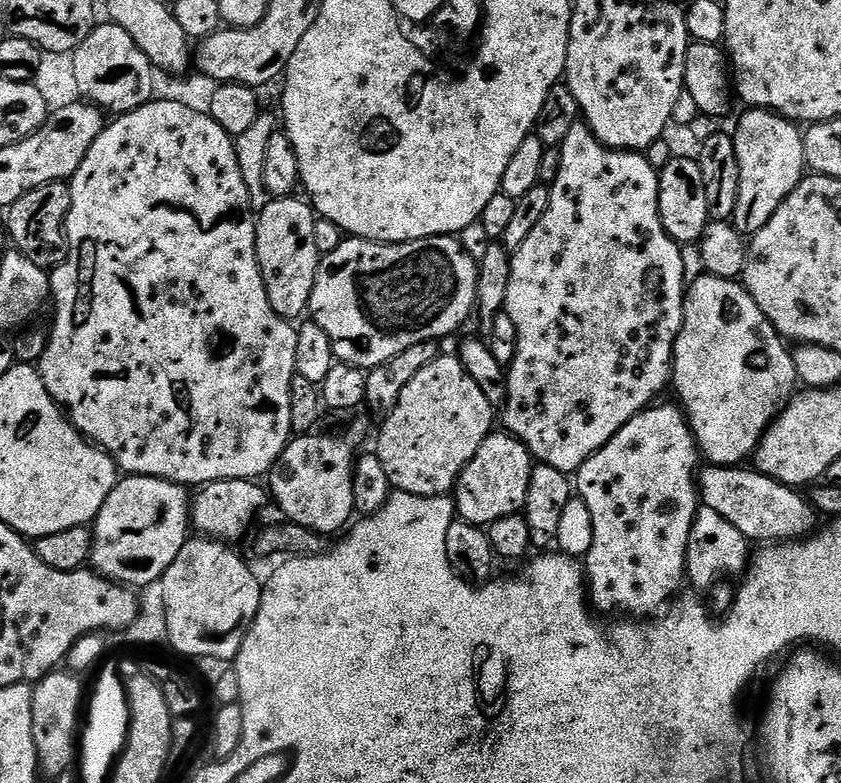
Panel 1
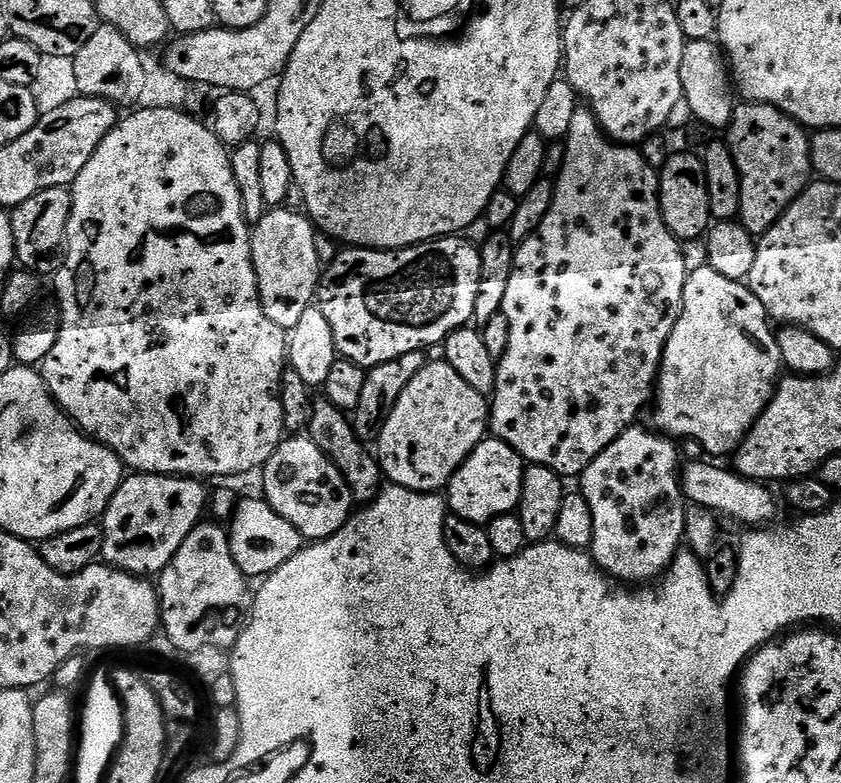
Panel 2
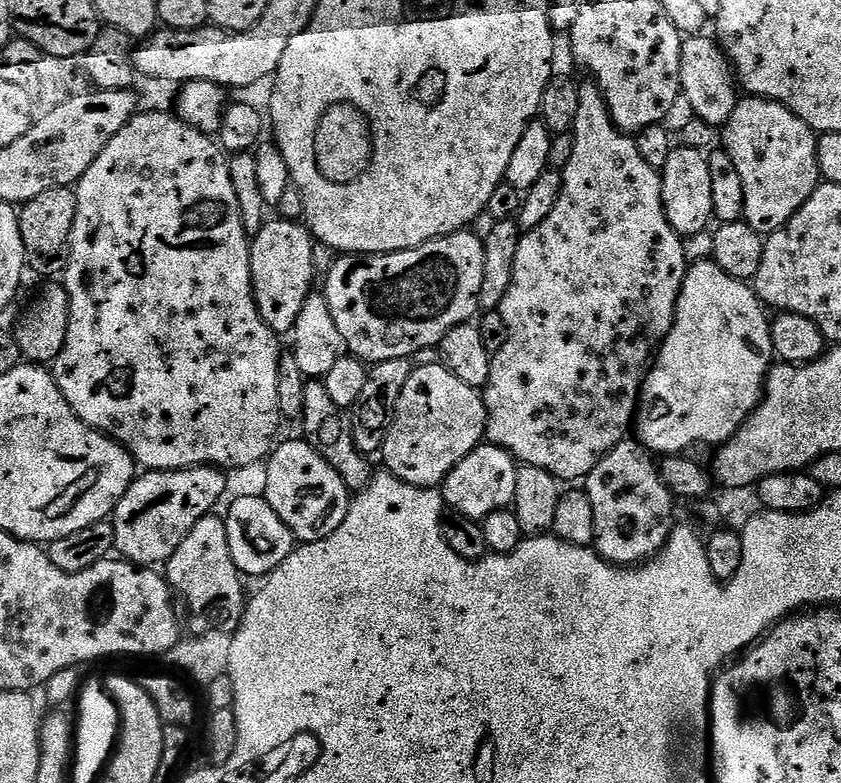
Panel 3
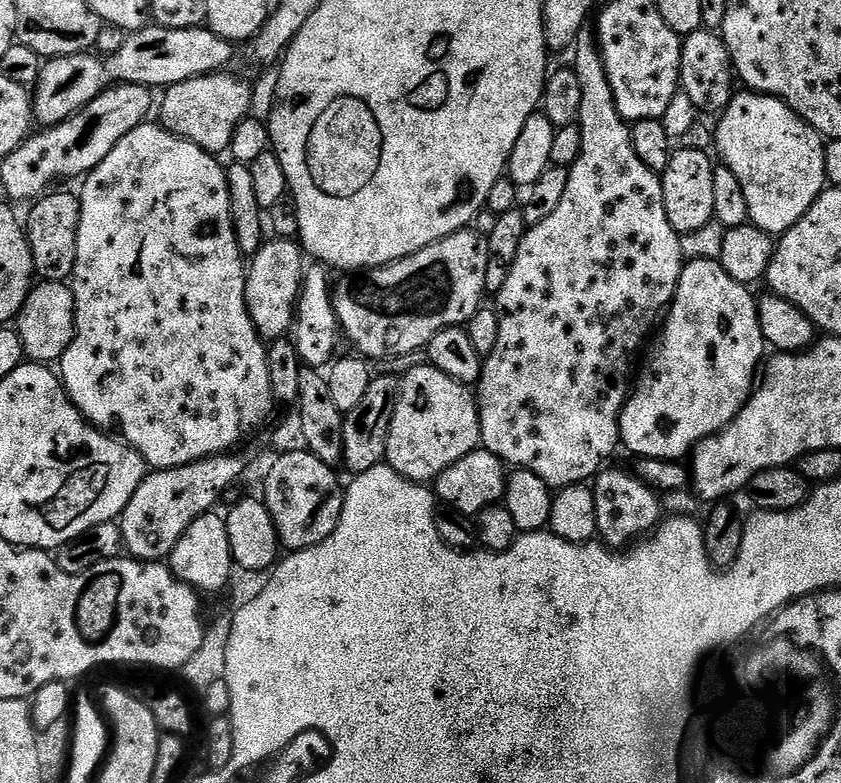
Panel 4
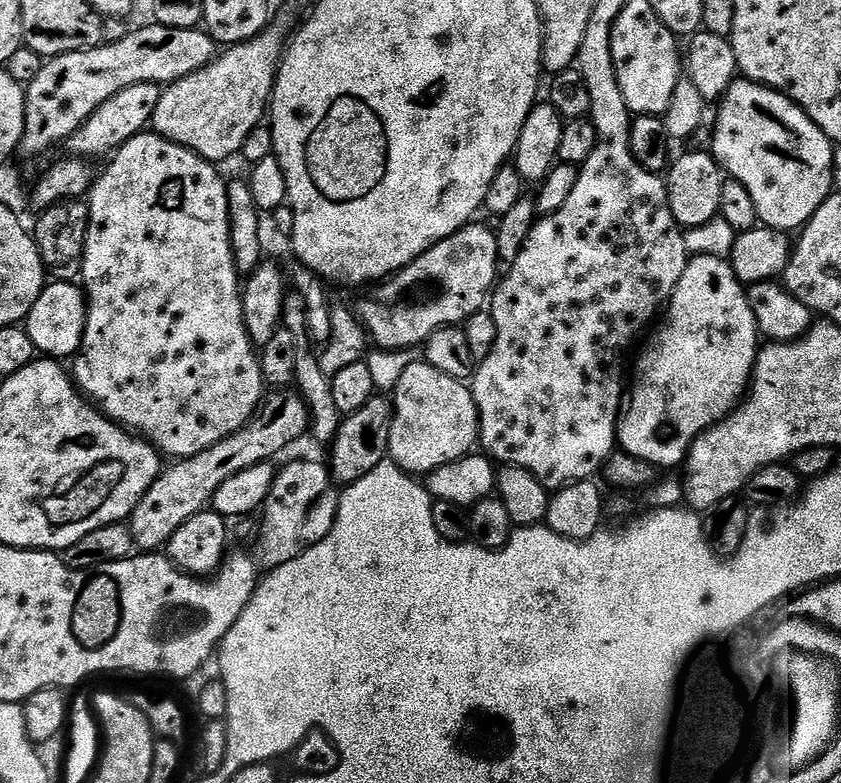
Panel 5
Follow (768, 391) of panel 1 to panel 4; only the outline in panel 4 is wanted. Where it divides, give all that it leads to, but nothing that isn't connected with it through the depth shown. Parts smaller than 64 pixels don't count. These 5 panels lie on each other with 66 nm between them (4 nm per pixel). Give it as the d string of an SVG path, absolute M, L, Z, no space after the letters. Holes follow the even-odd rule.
M689 259L685 263L682 274L680 275L680 281L676 287L676 297L672 300L670 311L666 316L666 323L663 325L663 328L665 328L664 333L660 336L660 345L657 346L656 353L649 358L648 365L644 369L642 369L643 367L639 369L638 375L634 380L634 387L631 389L628 397L628 402L625 404L623 410L620 411L620 439L623 447L625 449L628 447L633 452L633 457L683 461L693 451L695 445L706 439L707 436L715 436L717 432L721 432L726 425L734 422L736 415L744 409L745 402L753 394L754 381L757 379L758 369L765 359L764 352L766 353L762 326L758 322L758 310L756 309L757 297L755 295L751 296L748 292L751 292L749 285L739 284L737 280L730 278L730 274L726 274L726 270L720 264L719 259Z

